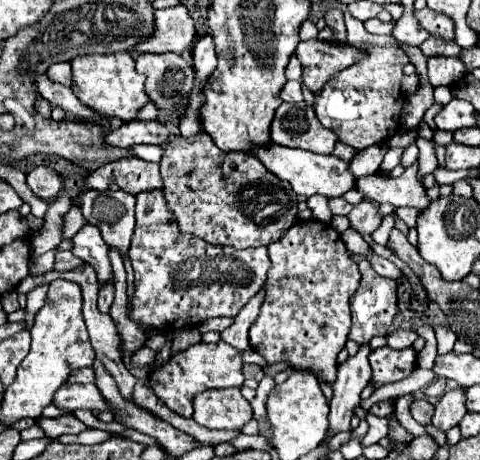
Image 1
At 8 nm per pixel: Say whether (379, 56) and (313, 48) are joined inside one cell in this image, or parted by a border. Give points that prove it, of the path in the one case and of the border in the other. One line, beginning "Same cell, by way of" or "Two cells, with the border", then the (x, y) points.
Two cells, with the border (323, 89), (324, 85), (329, 83), (329, 80), (335, 78), (340, 71), (348, 69), (354, 63), (368, 56), (368, 52), (359, 48), (359, 46)

